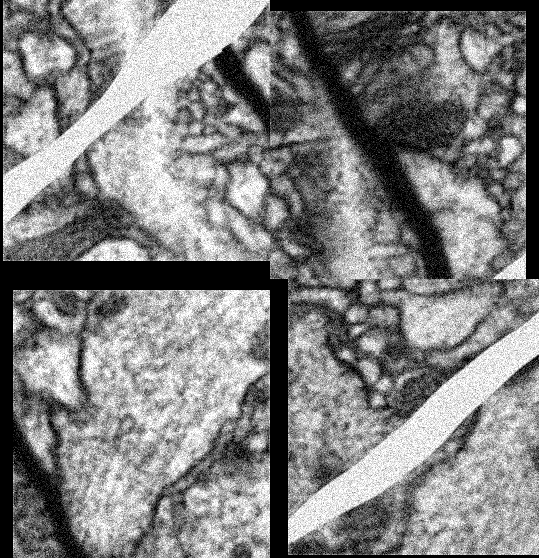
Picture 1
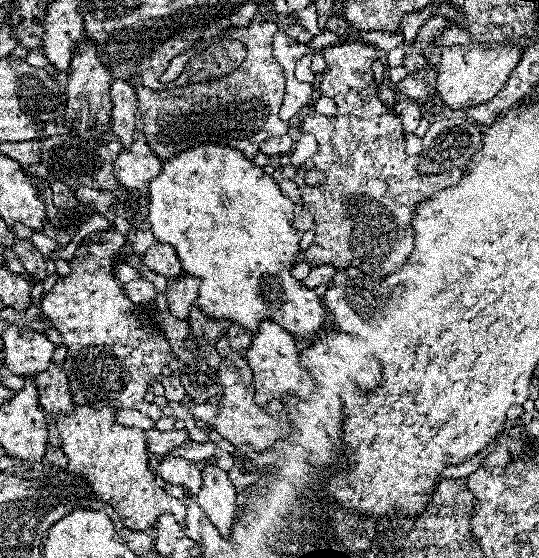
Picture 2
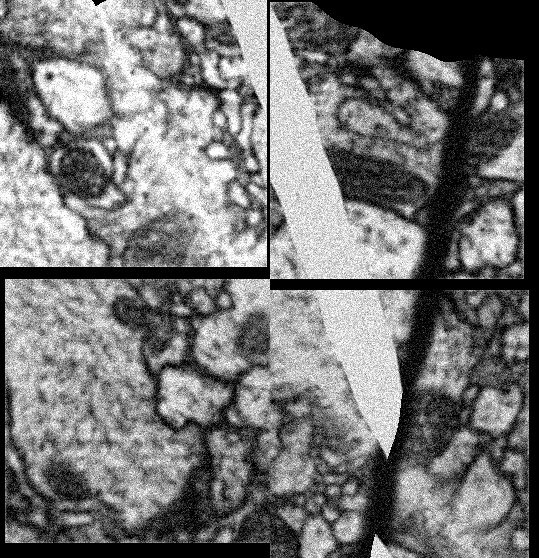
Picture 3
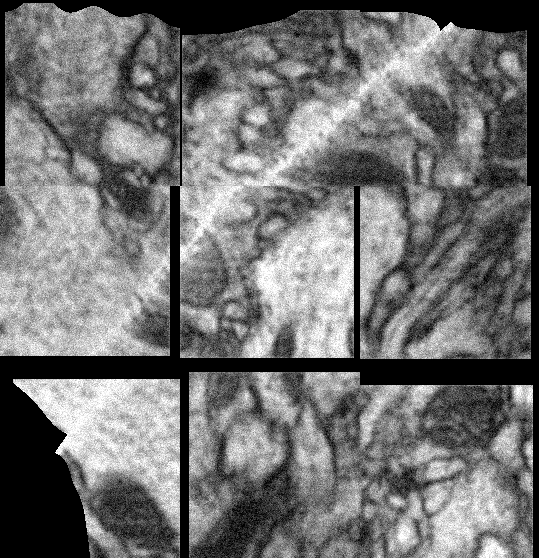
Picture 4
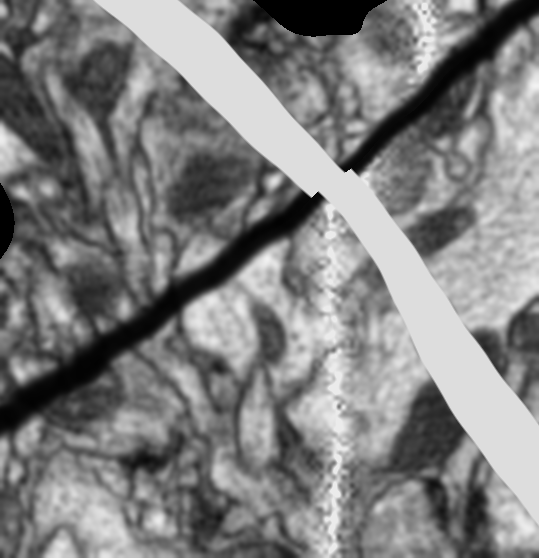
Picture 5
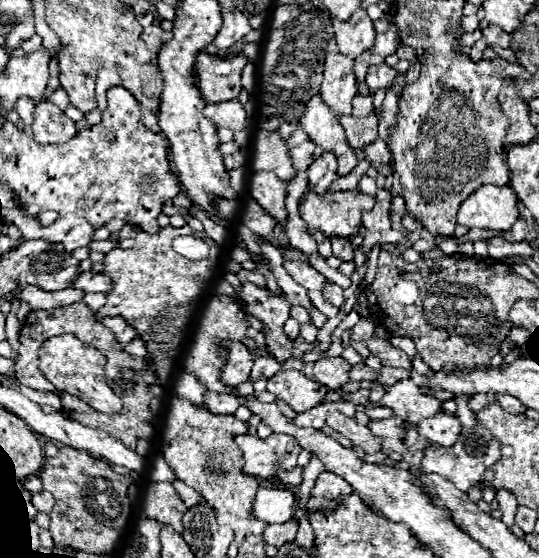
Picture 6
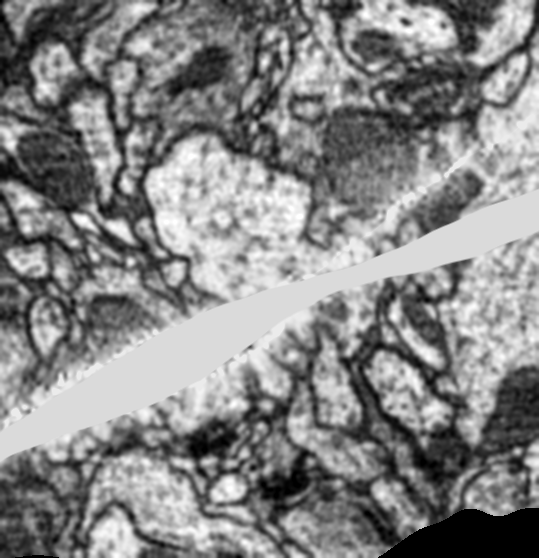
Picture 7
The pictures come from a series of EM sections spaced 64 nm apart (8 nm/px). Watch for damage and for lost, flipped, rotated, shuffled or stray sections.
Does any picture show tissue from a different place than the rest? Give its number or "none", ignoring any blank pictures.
6

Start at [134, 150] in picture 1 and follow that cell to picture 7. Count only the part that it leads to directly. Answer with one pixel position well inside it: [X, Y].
[160, 499]

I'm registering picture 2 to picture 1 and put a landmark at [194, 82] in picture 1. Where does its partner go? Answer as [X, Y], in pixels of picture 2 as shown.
[158, 377]

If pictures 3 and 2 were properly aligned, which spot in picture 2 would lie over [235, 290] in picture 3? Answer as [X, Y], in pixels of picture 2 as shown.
[295, 259]

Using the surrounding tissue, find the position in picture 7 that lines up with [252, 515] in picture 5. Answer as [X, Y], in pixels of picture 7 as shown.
[331, 469]

